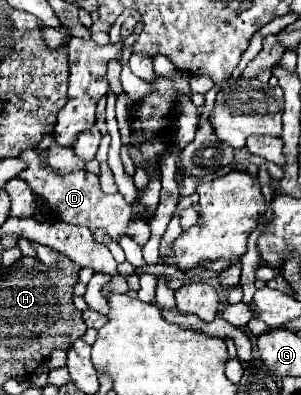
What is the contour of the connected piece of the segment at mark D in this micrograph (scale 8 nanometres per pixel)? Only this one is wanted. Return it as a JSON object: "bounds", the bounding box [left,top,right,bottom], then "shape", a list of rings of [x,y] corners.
{"bounds":[19,148,145,240],"shape":[[[31,148],[27,152],[21,152],[19,156],[21,160],[25,160],[29,164],[27,170],[23,170],[19,176],[31,186],[31,190],[45,198],[45,202],[49,204],[51,212],[63,220],[63,222],[69,222],[69,224],[81,224],[81,226],[87,226],[89,230],[95,230],[95,228],[103,228],[113,240],[119,240],[121,234],[125,234],[125,228],[131,220],[131,214],[133,212],[139,212],[143,214],[145,212],[145,206],[139,204],[139,200],[131,206],[123,200],[121,194],[103,194],[101,186],[99,186],[99,178],[85,172],[85,170],[79,170],[75,174],[55,174],[49,166],[47,168],[41,168],[41,160],[39,160],[39,150],[37,148]]]}

